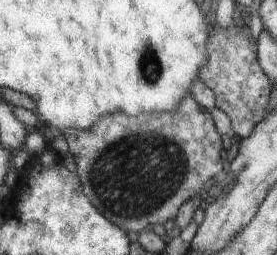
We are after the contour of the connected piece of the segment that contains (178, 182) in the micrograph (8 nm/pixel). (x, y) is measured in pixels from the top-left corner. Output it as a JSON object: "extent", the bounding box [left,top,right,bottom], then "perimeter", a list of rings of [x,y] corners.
{"extent":[64,94,223,234],"perimeter":[[[191,94],[182,100],[177,110],[169,114],[164,112],[163,114],[141,114],[140,116],[133,117],[119,113],[119,115],[111,115],[111,119],[103,119],[103,123],[99,123],[99,127],[94,124],[87,130],[67,130],[64,136],[67,143],[69,143],[69,153],[73,155],[73,159],[76,161],[76,175],[82,182],[81,187],[85,189],[85,194],[99,212],[102,212],[112,224],[118,225],[123,231],[136,231],[140,234],[145,230],[149,230],[154,225],[165,225],[169,219],[174,219],[177,216],[179,207],[187,199],[199,195],[201,187],[205,185],[205,181],[209,177],[213,177],[213,175],[217,177],[217,173],[223,171],[223,167],[221,167],[221,155],[219,155],[221,153],[221,135],[213,127],[211,115],[207,111],[201,111],[201,106],[194,100]]]}

